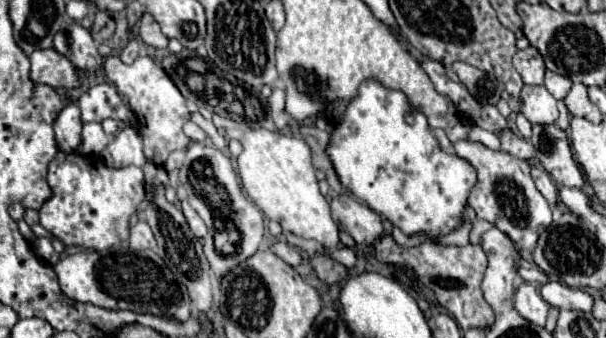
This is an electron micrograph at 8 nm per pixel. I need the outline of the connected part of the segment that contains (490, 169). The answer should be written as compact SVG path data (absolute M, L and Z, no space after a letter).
M467 139L457 141L455 155L469 161L477 171L477 183L473 185L467 205L471 205L479 219L493 223L499 231L503 231L517 249L533 251L539 235L551 223L551 209L545 197L537 191L533 179L525 175L519 167L519 161L503 151L491 151L481 143L471 143Z

